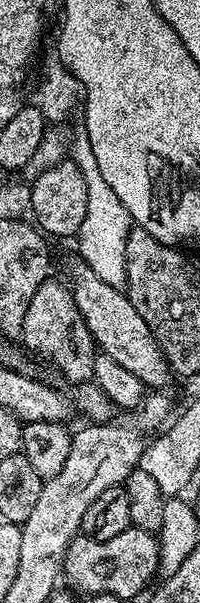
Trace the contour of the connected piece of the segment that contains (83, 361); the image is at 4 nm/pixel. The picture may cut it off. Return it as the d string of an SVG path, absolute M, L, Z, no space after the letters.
M46 280L39 288L39 292L35 292L35 296L31 296L27 316L23 316L23 324L21 325L20 337L25 338L26 348L24 347L24 349L26 351L34 350L43 361L50 362L55 369L61 370L62 376L70 378L73 384L90 381L93 376L93 365L99 353L97 343L94 342L91 332L79 312L72 289L66 283L64 286L61 282L53 281Z

